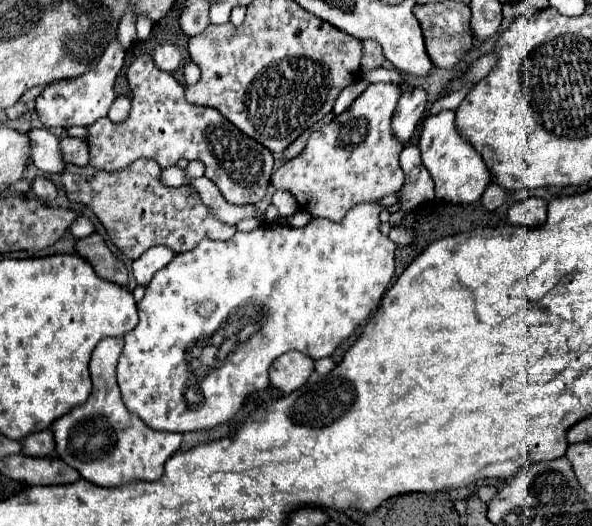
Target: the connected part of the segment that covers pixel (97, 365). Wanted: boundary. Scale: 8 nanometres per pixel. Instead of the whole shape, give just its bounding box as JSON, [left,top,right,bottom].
[53,337,183,487]

